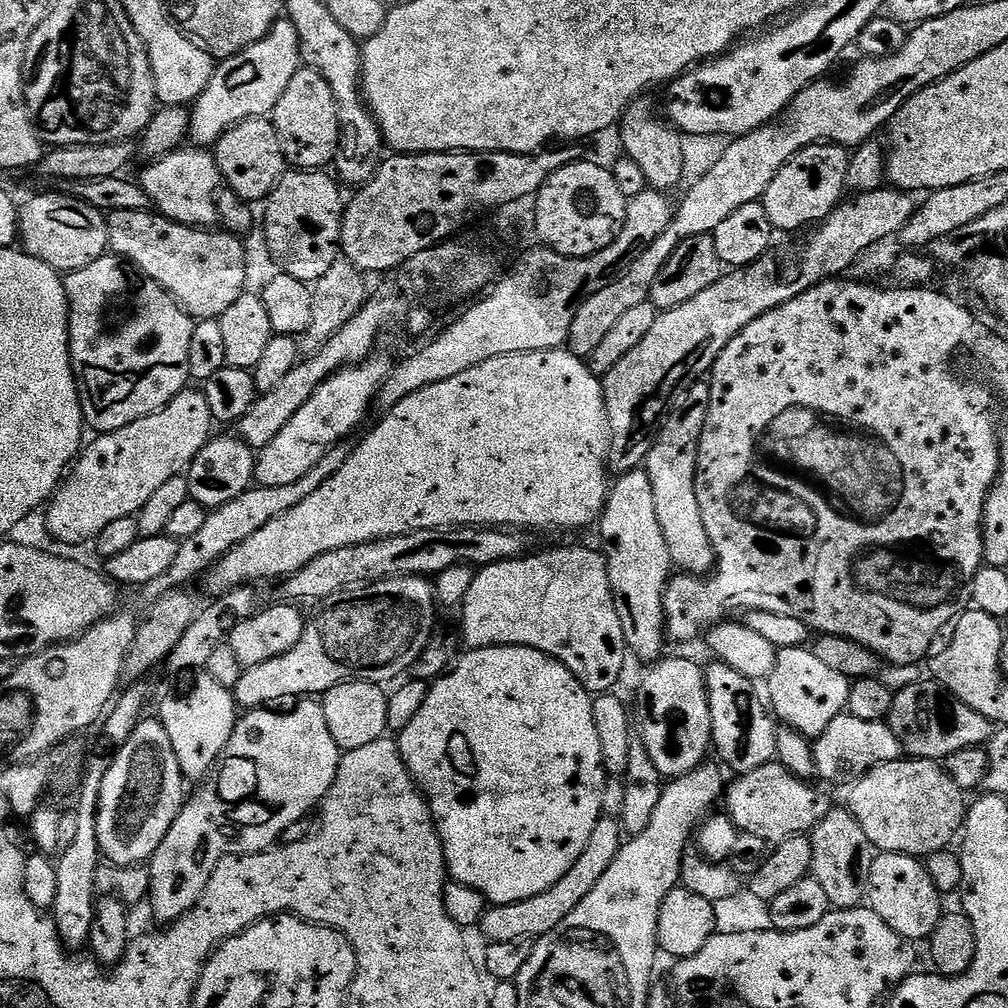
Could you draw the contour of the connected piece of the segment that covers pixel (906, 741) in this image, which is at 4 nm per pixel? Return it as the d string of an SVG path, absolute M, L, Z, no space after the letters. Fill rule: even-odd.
M927 679L921 684L906 685L892 697L886 723L898 738L901 749L917 760L943 762L957 750L987 745L994 731L992 721L978 714L978 710L970 710L970 706L936 683L935 679Z

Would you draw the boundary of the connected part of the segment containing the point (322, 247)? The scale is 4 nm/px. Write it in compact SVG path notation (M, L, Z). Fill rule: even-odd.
M324 170L285 171L266 200L264 240L268 243L268 252L280 272L298 278L305 286L322 278L341 255L340 224L344 220L345 205L342 200L340 204L341 185L328 174Z

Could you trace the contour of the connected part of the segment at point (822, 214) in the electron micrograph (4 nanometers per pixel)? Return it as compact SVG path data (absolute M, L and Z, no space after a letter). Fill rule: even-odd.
M821 142L803 148L780 167L762 197L766 218L770 218L777 233L796 232L799 228L815 226L838 207L848 181L849 155L847 147Z

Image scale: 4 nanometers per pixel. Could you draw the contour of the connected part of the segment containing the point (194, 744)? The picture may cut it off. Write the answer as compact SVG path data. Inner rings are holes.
M207 674L197 675L196 678L196 689L189 696L162 701L158 713L166 734L170 734L170 746L174 746L178 766L188 782L203 781L217 767L220 757L228 749L238 719L236 697L229 689L218 686L218 682Z

